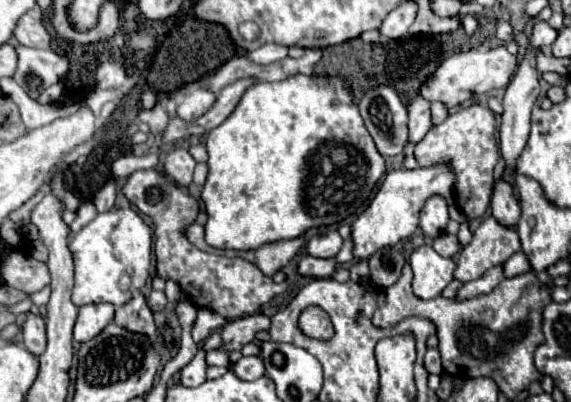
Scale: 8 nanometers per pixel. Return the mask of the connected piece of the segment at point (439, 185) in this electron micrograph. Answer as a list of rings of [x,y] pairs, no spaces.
[[[445,165],[435,167],[417,167],[417,169],[397,169],[387,173],[383,185],[379,187],[377,195],[369,203],[369,207],[353,221],[351,227],[351,241],[353,241],[353,255],[355,259],[369,259],[383,247],[395,245],[407,237],[411,237],[419,225],[419,211],[427,197],[443,195],[449,203],[453,203],[453,183],[455,175]]]

